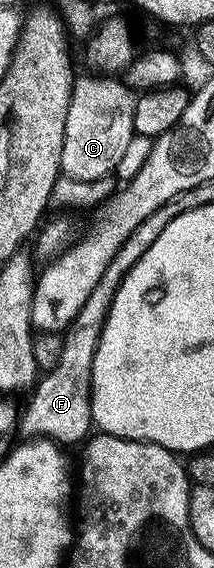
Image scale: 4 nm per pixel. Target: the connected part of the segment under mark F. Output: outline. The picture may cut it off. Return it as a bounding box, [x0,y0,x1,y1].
[18,200,193,446]

